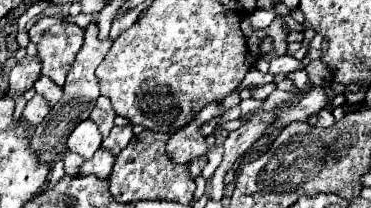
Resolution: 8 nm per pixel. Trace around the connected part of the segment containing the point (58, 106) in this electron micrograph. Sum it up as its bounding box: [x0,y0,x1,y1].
[30,22,112,166]

